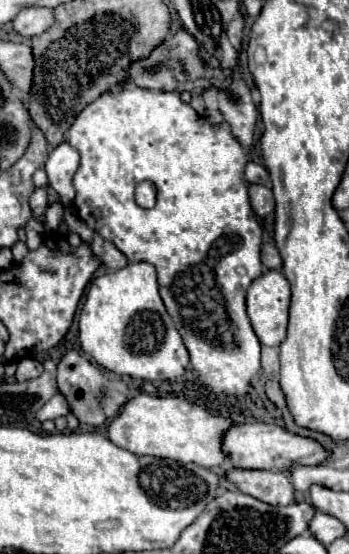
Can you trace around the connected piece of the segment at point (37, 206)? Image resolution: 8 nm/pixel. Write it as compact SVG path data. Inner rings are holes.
M48 187L36 189L30 196L30 207L34 217L43 216L48 207Z

